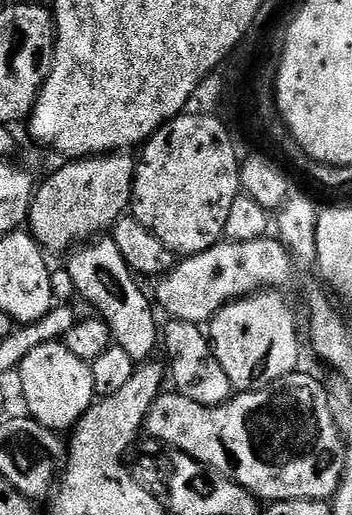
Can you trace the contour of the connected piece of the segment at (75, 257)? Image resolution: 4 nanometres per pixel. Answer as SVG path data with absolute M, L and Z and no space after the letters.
M100 236L73 249L68 256L68 278L72 281L73 288L86 301L92 302L96 309L93 311L108 323L115 345L126 348L126 352L130 352L130 356L138 364L149 361L155 355L152 353L156 346L158 350L162 342L161 327L156 327L157 311L150 298L148 303L143 288L136 283L137 275L128 267L126 260L122 260L118 244L114 244L110 236Z

